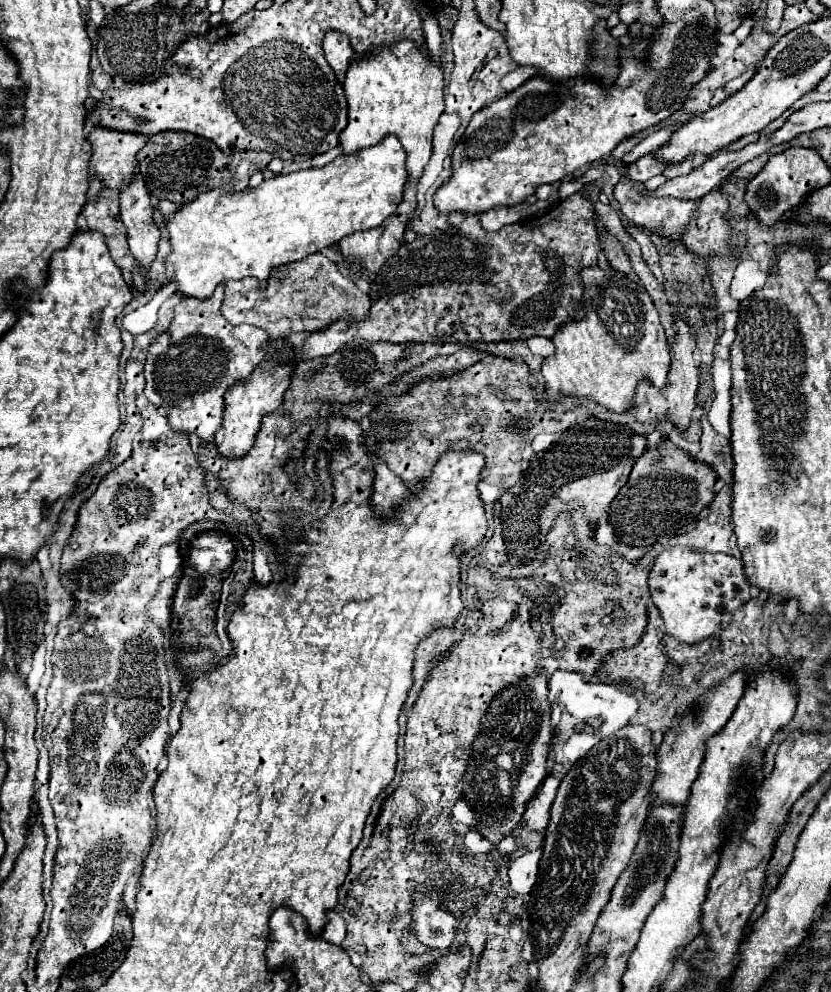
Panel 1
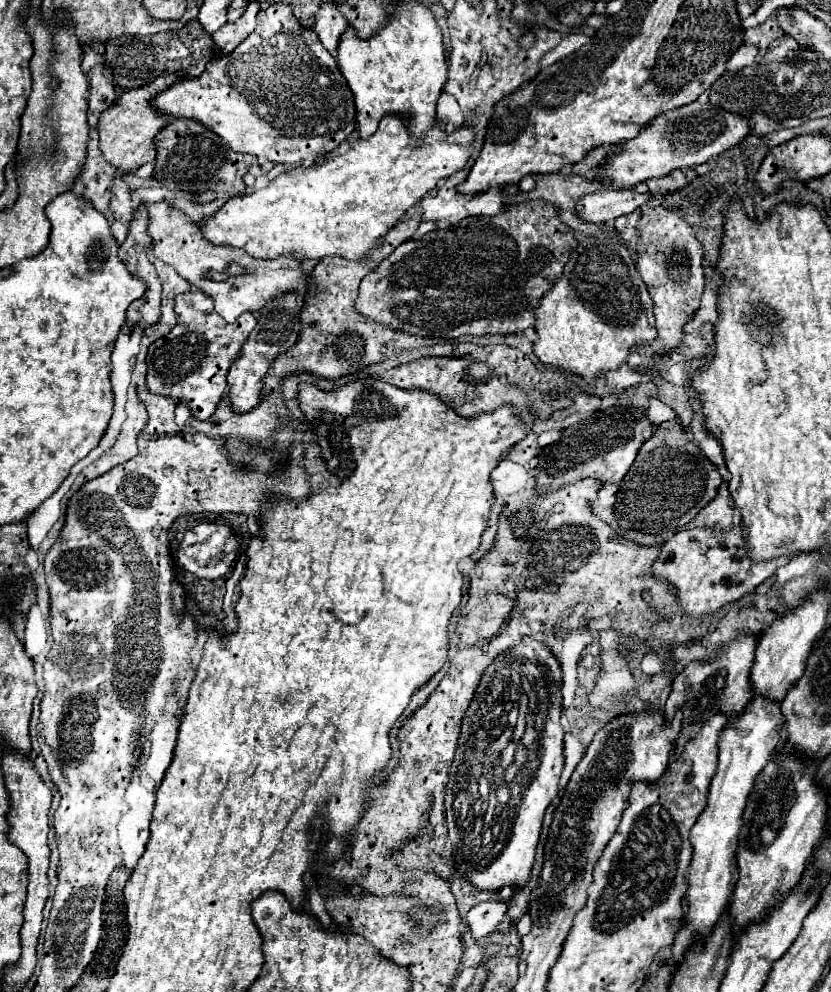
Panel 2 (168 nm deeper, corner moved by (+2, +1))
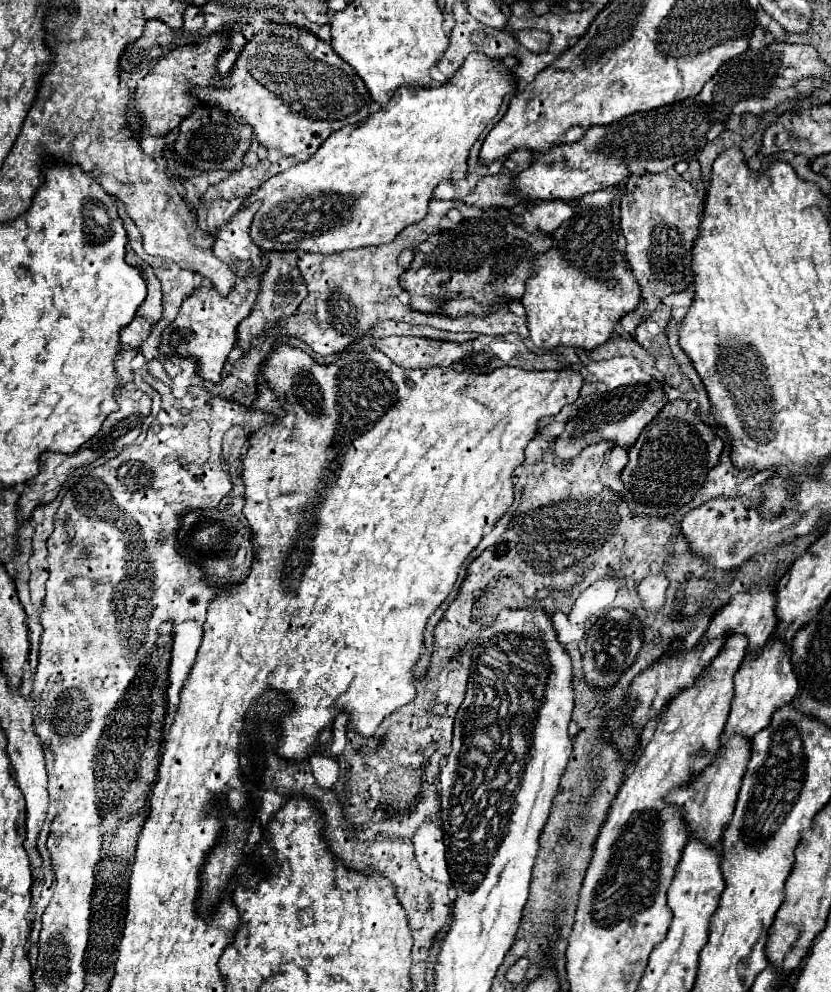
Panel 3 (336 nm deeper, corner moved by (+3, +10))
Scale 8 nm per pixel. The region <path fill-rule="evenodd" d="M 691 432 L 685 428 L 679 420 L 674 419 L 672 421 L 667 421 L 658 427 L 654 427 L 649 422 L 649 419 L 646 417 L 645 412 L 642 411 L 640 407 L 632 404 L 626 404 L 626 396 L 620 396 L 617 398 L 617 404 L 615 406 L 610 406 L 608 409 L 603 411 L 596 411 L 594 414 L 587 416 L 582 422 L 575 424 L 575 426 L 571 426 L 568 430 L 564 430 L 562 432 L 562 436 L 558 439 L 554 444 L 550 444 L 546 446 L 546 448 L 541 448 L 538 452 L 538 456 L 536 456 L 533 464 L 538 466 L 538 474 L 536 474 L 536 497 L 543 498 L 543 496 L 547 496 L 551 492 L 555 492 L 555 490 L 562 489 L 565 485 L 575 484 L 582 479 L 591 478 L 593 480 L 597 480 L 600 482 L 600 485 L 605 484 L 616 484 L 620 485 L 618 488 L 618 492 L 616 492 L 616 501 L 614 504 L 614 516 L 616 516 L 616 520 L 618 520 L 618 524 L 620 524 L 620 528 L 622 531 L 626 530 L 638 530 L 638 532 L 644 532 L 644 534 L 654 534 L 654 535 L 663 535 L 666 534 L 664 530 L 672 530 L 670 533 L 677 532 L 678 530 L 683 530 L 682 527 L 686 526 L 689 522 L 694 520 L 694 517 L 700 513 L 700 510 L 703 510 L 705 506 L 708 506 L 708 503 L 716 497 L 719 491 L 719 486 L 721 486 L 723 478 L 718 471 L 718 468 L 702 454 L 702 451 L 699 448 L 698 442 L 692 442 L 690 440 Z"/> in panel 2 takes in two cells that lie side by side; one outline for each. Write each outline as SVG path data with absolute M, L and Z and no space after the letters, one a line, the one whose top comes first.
M620 396L617 398L615 406L587 416L582 422L564 430L557 442L539 450L538 456L533 462L535 466L538 466L538 474L536 474L535 479L536 497L543 498L555 490L562 489L565 485L575 484L575 482L587 478L597 480L601 486L605 484L618 485L630 470L638 451L646 440L649 440L654 431L655 427L651 425L645 412L636 405L626 404L626 396Z
M679 420L667 421L655 427L655 431L649 440L638 451L638 455L632 463L624 479L619 483L614 504L614 516L620 524L622 531L638 530L644 534L663 535L664 530L672 530L670 533L683 530L694 517L703 510L708 503L716 497L723 478L718 468L702 454L698 442L690 440L691 432L685 428Z

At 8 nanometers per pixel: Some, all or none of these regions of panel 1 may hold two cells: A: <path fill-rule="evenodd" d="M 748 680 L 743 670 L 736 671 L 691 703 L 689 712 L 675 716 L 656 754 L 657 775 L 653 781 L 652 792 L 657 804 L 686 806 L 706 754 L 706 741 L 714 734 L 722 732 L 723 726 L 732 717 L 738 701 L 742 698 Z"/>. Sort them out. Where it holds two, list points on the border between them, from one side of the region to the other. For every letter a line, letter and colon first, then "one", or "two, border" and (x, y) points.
A: one

